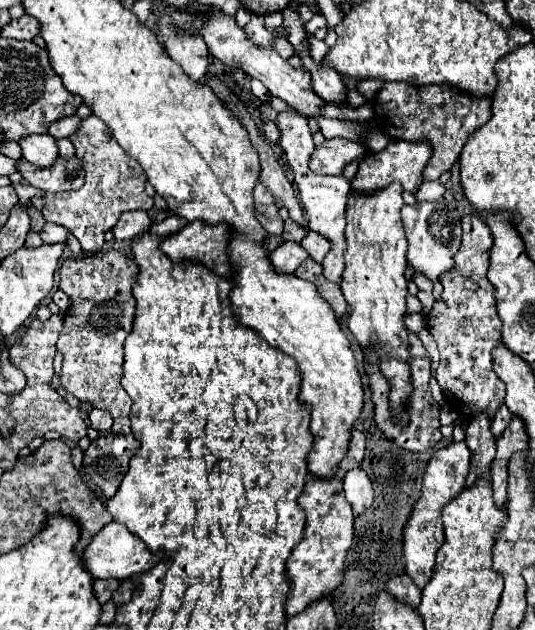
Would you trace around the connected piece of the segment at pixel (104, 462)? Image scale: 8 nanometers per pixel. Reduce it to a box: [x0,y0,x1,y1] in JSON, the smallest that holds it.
[82,433,138,499]

